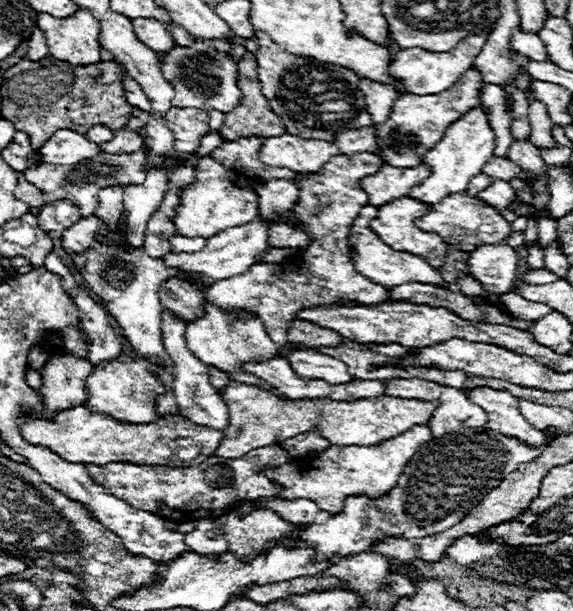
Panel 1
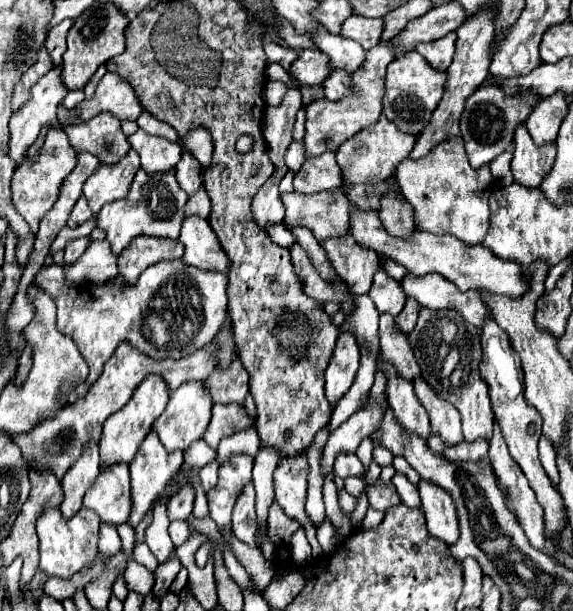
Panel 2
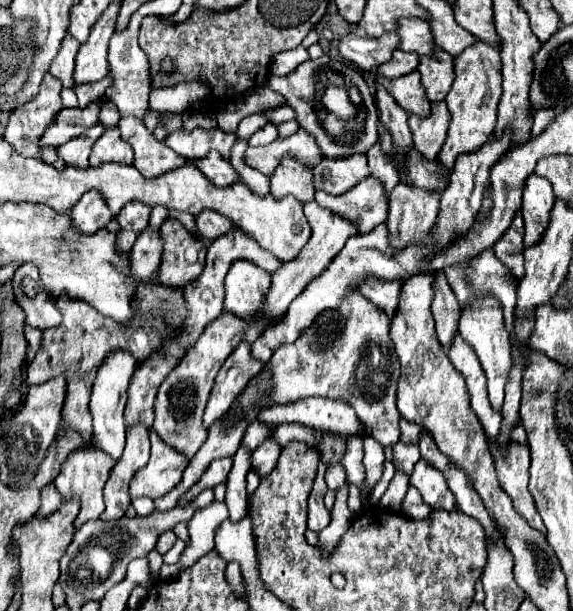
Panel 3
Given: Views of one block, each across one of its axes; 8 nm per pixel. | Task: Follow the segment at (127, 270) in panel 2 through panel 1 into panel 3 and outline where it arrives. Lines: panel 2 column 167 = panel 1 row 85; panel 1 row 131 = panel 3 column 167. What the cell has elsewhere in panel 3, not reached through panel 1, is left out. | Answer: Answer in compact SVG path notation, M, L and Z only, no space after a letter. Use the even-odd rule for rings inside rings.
M166 220L160 226L160 238L164 242L162 262L156 272L164 286L182 288L186 282L200 276L206 258L206 246L194 238L180 222Z

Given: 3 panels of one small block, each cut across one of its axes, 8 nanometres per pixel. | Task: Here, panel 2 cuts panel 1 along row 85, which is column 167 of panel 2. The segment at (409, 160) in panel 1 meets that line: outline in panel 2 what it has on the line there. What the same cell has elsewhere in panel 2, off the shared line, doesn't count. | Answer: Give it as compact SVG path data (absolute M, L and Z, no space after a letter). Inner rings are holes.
M148 432L148 436L144 438L144 442L140 444L134 460L130 462L130 484L132 484L132 512L128 516L128 524L132 528L136 528L142 518L146 516L146 512L150 510L150 506L154 504L154 500L162 494L162 490L166 488L166 484L170 482L170 478L174 478L174 474L178 474L178 466L182 464L182 452L174 452L174 454L166 454L166 450L162 450L162 444L158 442L158 436L154 432Z

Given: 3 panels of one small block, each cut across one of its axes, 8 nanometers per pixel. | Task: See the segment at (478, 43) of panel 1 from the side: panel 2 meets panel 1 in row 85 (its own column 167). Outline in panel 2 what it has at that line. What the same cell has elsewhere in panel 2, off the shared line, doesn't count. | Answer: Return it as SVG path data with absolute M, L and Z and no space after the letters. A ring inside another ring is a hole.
M184 382L180 388L170 392L170 402L168 402L166 410L152 424L152 430L158 434L166 452L186 450L192 442L202 438L202 434L210 422L210 406L212 406L212 400L210 400L208 392L204 390L202 382Z

